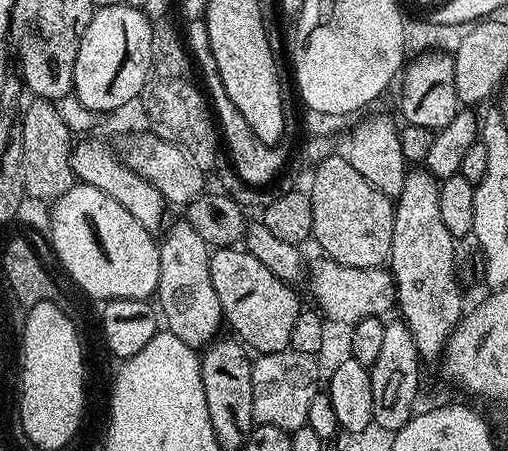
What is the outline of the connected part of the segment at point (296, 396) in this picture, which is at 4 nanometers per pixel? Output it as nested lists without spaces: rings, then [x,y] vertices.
[[[266,352],[255,357],[252,365],[254,382],[254,414],[256,424],[278,426],[278,430],[293,432],[305,427],[310,404],[321,391],[322,377],[316,356],[286,352]]]

